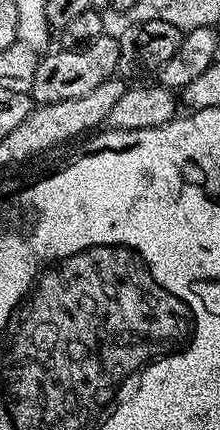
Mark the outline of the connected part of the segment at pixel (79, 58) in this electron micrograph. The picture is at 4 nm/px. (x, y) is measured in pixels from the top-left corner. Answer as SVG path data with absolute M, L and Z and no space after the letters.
M105 33L85 43L79 49L64 49L45 54L34 73L34 85L31 89L33 104L70 101L74 97L83 97L93 89L98 89L102 81L113 78L118 72L119 38L115 34Z

